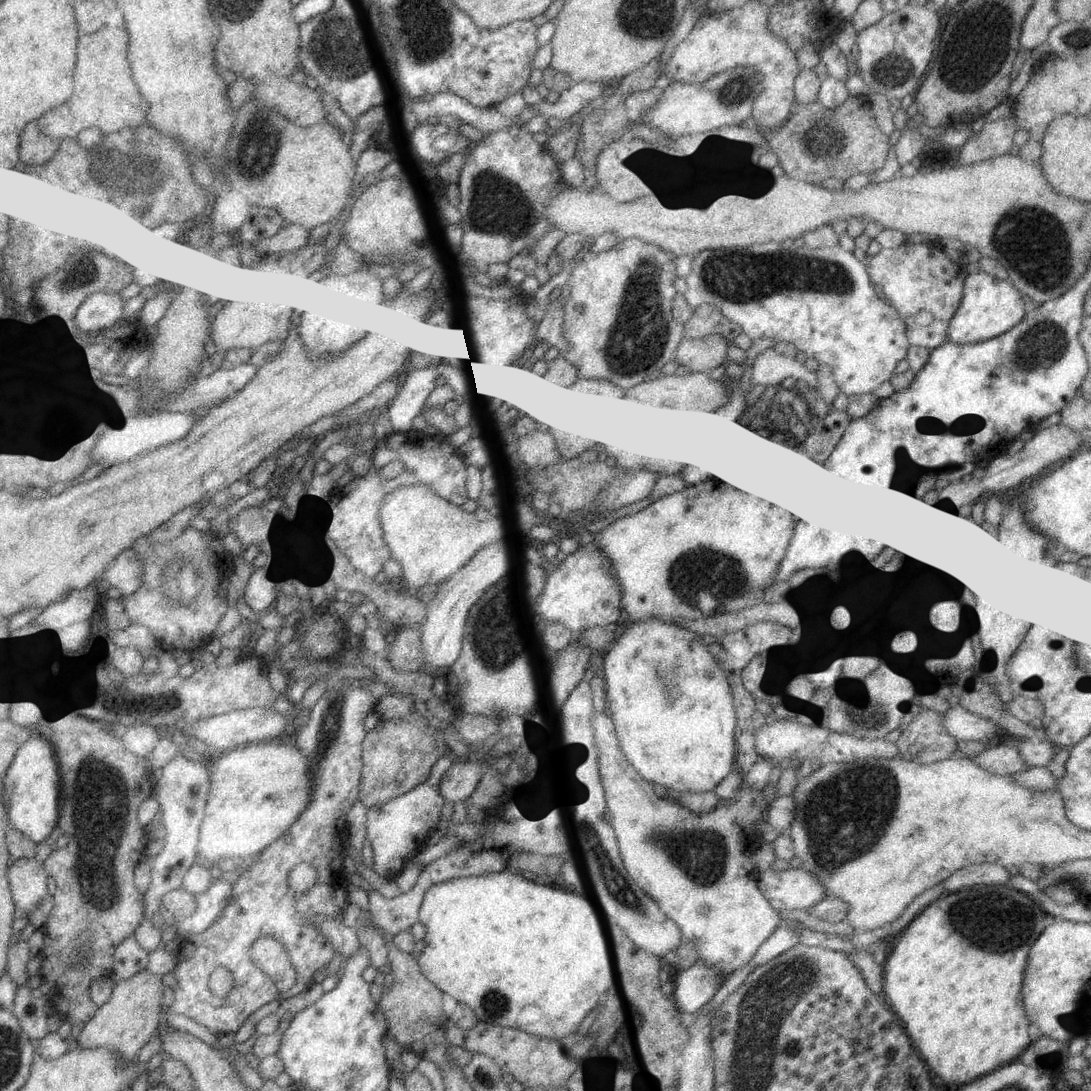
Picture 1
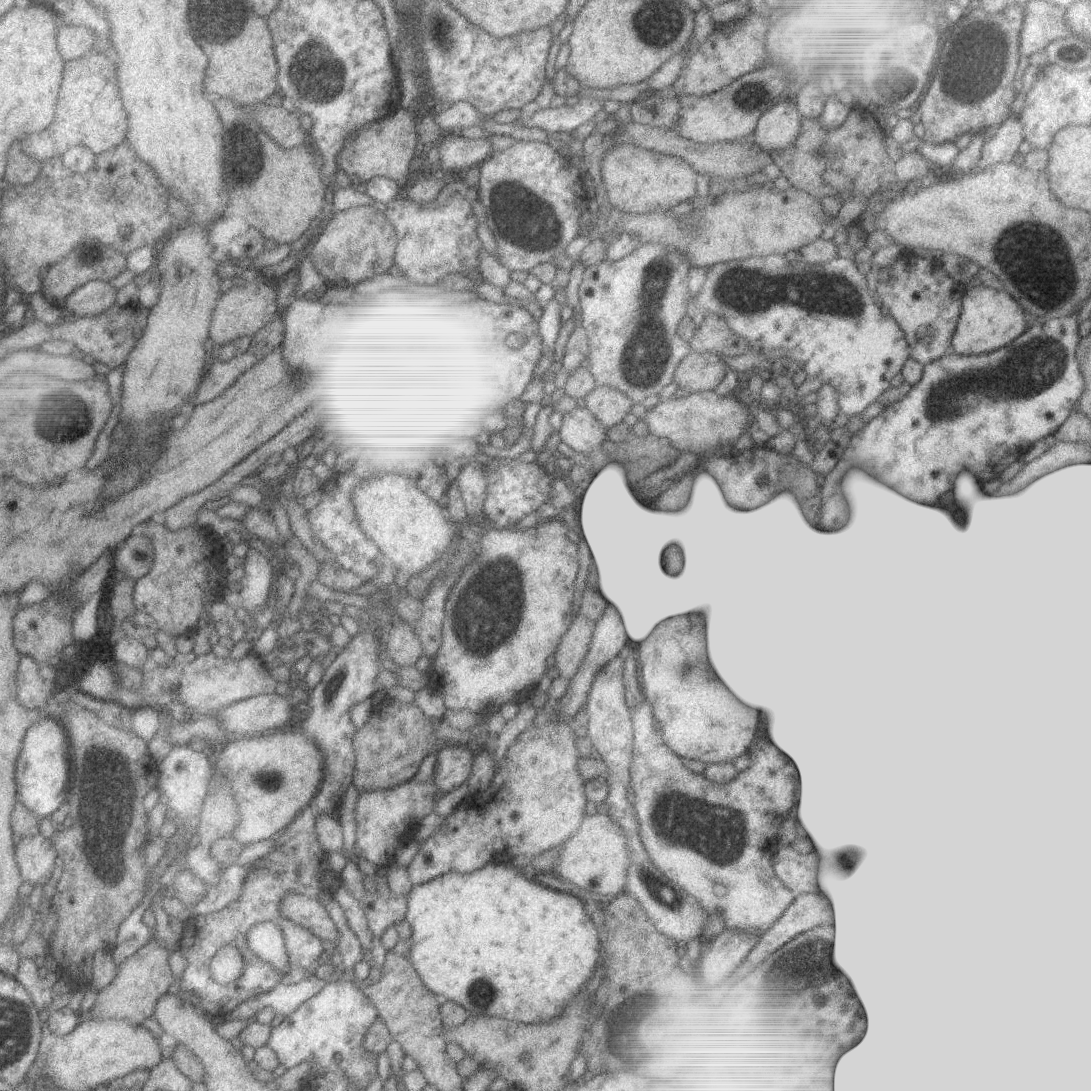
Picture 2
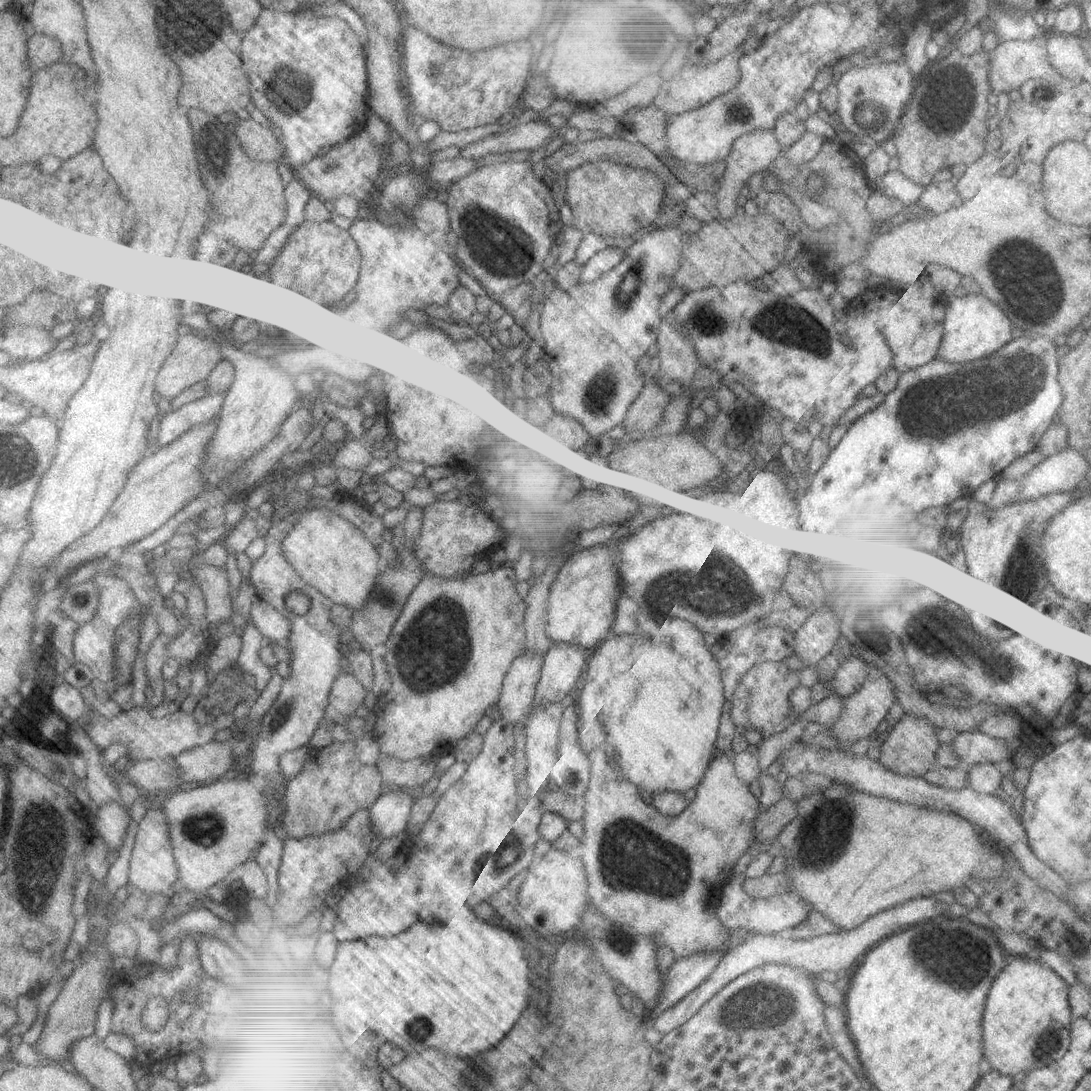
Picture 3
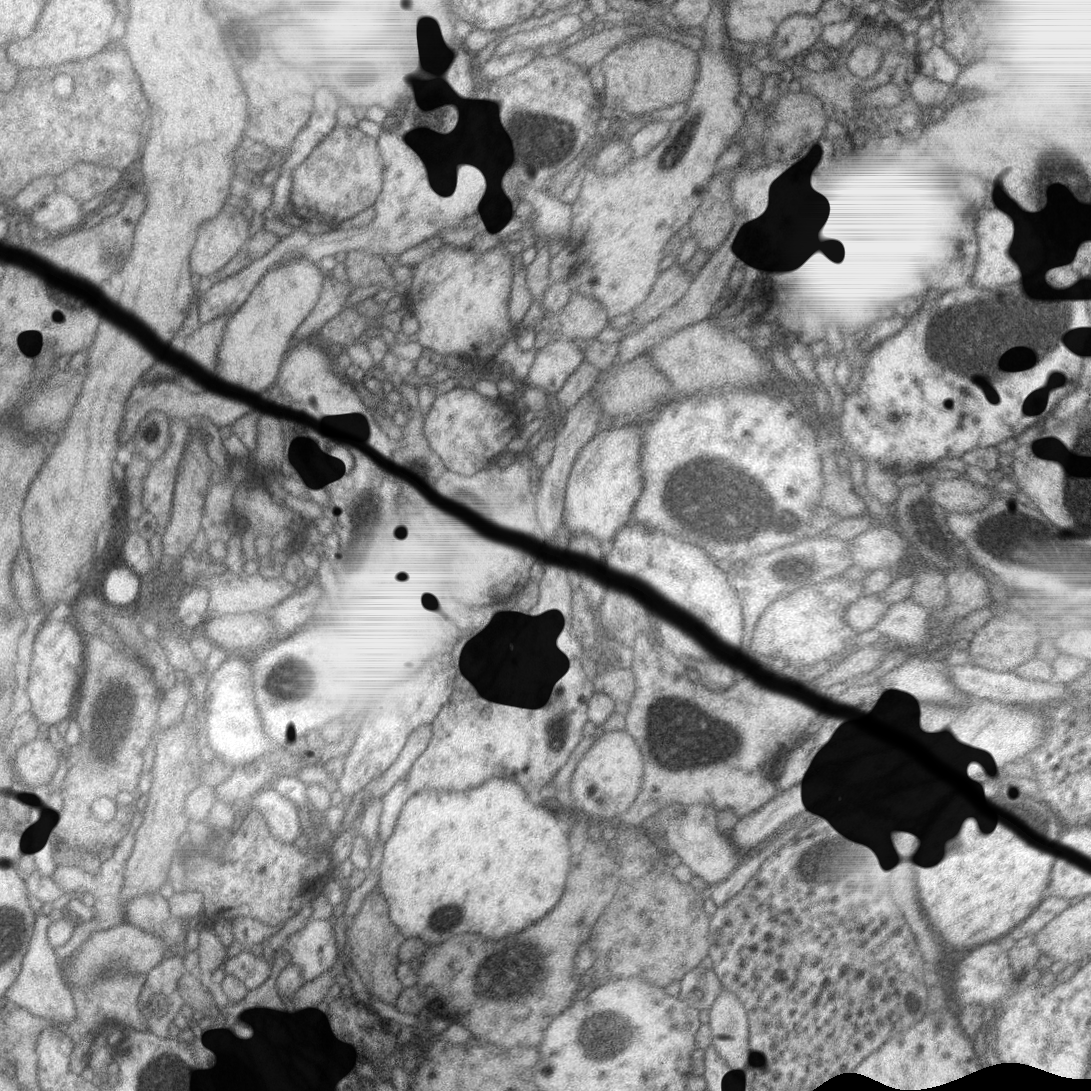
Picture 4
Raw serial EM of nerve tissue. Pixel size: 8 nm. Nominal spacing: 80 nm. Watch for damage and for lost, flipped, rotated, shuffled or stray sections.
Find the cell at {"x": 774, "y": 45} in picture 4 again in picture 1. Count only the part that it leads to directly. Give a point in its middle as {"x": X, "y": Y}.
{"x": 739, "y": 38}

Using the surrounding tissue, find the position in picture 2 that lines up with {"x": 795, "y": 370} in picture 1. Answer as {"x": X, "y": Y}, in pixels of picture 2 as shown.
{"x": 794, "y": 390}

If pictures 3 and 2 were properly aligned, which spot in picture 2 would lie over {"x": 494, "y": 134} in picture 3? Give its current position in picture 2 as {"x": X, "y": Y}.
{"x": 523, "y": 115}

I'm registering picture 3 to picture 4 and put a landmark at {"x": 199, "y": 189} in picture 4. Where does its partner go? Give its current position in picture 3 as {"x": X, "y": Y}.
{"x": 158, "y": 320}

